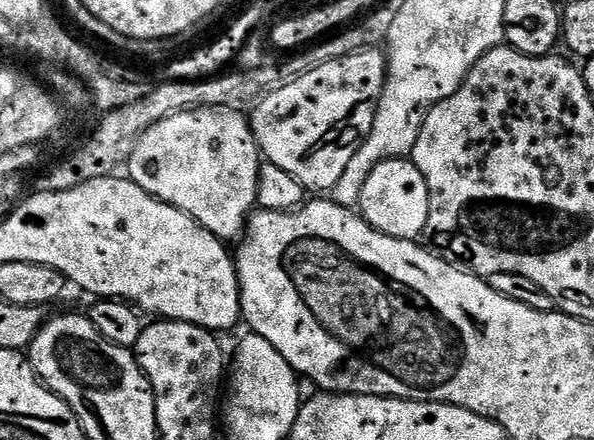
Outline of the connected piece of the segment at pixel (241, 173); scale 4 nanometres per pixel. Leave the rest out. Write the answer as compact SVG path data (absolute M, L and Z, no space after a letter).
M205 106L202 110L181 110L162 118L138 135L130 151L131 163L126 170L131 181L142 190L170 206L184 210L206 230L224 240L238 239L244 233L259 200L261 151L255 133L251 131L250 121L244 115L242 118L237 111L226 106Z

